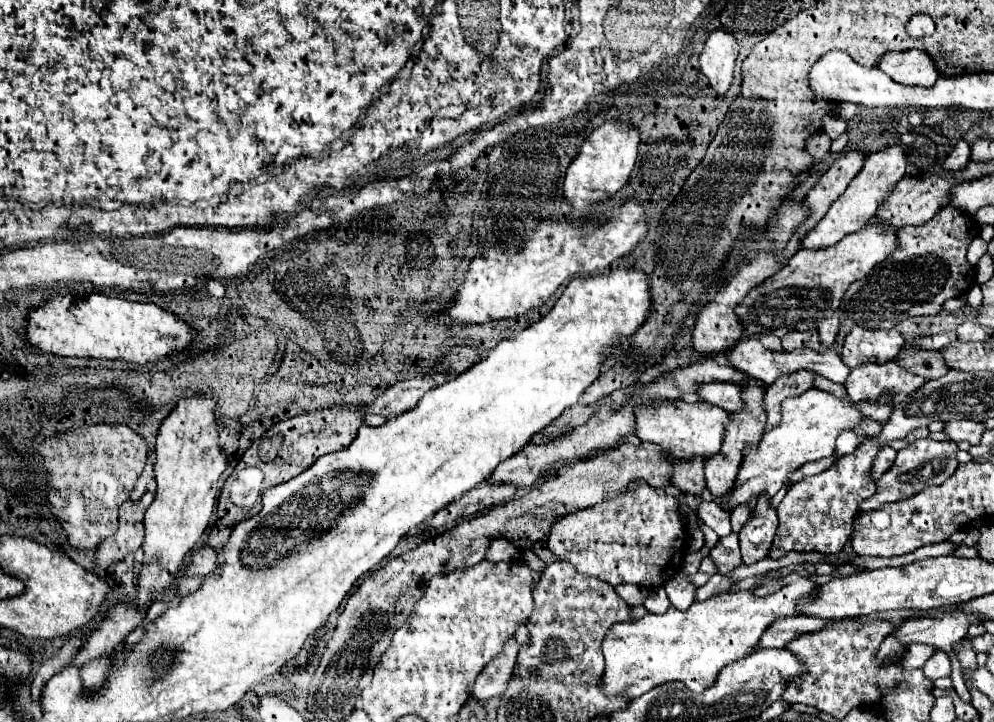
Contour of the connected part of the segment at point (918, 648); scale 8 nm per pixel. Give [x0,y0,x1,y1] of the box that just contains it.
[901,644,935,670]

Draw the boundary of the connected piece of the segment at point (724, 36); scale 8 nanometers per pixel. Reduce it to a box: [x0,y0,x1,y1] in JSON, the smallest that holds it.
[699,28,739,96]

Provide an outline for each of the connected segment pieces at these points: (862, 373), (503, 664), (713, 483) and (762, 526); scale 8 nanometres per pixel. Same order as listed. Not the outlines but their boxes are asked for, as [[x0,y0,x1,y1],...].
[[845,360,925,404],[473,640,519,700],[705,380,765,506],[739,498,777,564]]

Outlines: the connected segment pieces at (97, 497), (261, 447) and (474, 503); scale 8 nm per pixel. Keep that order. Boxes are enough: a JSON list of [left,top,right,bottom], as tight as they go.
[[39,424,147,548],[237,406,363,490],[425,484,519,530]]

